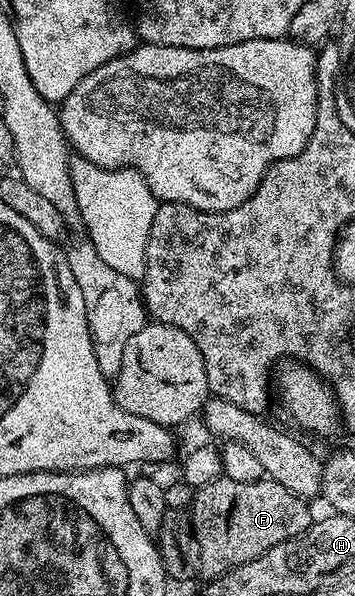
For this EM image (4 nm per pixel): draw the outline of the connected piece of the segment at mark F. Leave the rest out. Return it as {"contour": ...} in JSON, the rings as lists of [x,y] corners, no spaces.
{"contour":[[[222,475],[218,480],[209,482],[204,488],[196,491],[195,499],[189,507],[191,528],[195,532],[195,542],[199,547],[199,576],[203,578],[224,576],[237,566],[245,566],[245,562],[253,562],[253,558],[261,558],[261,554],[273,550],[273,546],[301,535],[313,523],[311,506],[308,501],[285,490],[285,486],[270,478],[246,484],[233,482]]]}

